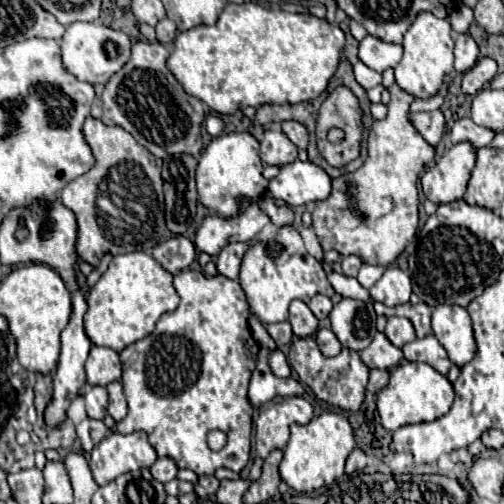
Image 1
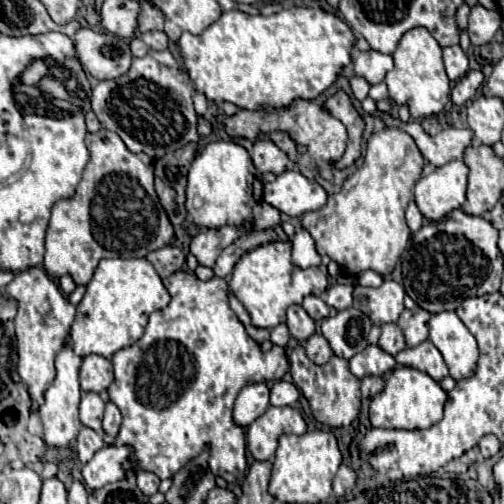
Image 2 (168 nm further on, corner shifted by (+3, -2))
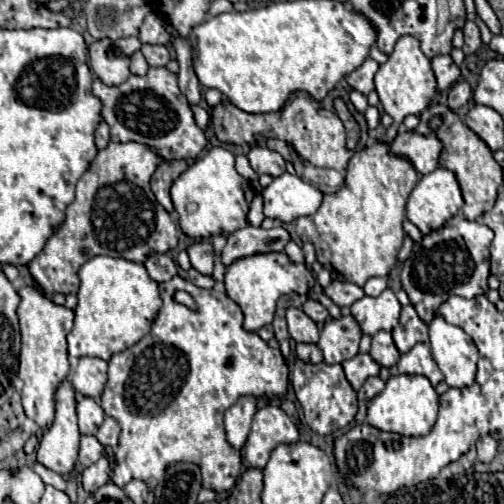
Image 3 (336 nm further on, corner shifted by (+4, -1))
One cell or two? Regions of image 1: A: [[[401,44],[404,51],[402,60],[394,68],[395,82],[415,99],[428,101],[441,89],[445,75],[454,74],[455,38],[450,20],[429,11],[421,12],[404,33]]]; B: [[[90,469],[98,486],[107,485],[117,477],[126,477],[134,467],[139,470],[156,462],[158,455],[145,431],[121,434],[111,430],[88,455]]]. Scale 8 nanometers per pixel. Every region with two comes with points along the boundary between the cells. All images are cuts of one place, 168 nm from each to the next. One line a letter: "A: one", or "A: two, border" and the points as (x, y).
A: one
B: one

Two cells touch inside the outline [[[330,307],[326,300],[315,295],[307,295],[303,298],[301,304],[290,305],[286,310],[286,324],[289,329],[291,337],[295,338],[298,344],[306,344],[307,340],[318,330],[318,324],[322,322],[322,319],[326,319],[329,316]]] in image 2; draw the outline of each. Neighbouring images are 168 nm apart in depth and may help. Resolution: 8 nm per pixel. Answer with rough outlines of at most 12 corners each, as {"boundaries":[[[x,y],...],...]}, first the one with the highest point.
{"boundaries":[[[307,295],[300,305],[317,324],[326,319],[326,300]],[[300,304],[286,310],[286,324],[298,344],[318,330],[318,324]]]}

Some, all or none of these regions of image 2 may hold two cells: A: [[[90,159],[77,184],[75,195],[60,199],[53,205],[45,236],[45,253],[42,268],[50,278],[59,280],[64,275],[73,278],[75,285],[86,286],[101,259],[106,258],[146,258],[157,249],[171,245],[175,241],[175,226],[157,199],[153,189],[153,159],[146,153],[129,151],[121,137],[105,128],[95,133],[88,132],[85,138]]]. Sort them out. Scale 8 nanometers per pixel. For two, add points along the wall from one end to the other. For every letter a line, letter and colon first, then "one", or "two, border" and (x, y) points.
A: one

